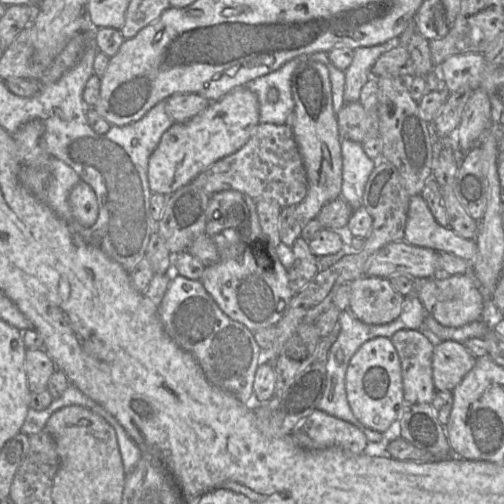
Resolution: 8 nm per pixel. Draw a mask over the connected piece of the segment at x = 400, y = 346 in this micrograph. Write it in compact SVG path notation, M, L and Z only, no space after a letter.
M401 329L390 339L401 363L405 404L431 404L436 393L432 377L435 346L419 330Z

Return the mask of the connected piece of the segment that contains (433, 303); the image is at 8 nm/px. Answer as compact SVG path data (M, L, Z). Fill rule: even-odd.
M471 273L451 275L446 279L428 277L415 280L415 292L425 310L439 324L445 327L460 327L484 316L485 300L480 292L480 286Z

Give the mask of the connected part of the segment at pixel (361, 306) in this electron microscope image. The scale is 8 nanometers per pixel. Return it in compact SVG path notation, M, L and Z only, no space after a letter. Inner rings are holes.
M363 276L350 283L351 295L349 311L360 321L366 324L387 324L399 317L402 311L404 296L398 293L388 278Z

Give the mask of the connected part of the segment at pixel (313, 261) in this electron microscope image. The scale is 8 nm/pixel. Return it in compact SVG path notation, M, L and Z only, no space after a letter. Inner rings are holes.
M298 237L292 247L294 260L287 276L293 293L300 292L318 272L317 258L312 254L308 242Z

